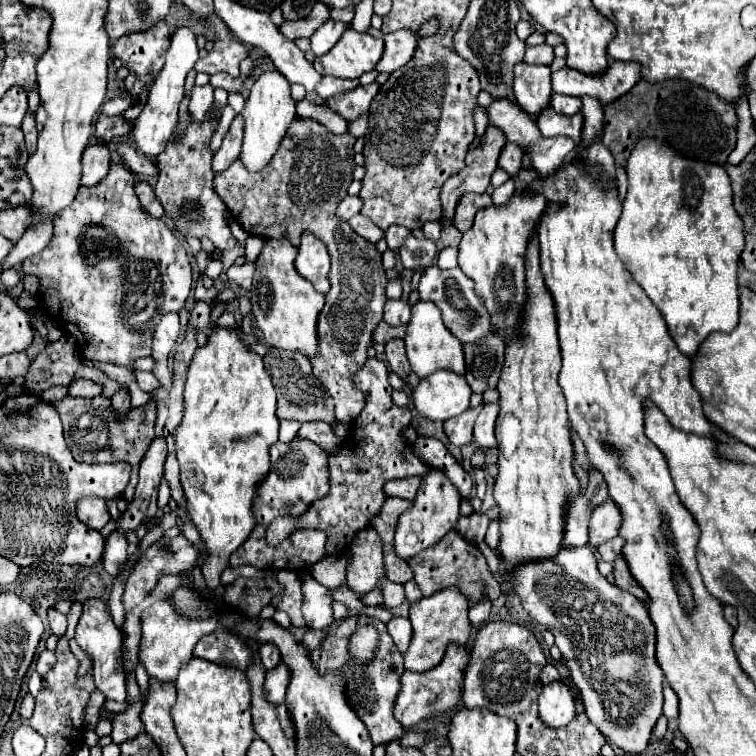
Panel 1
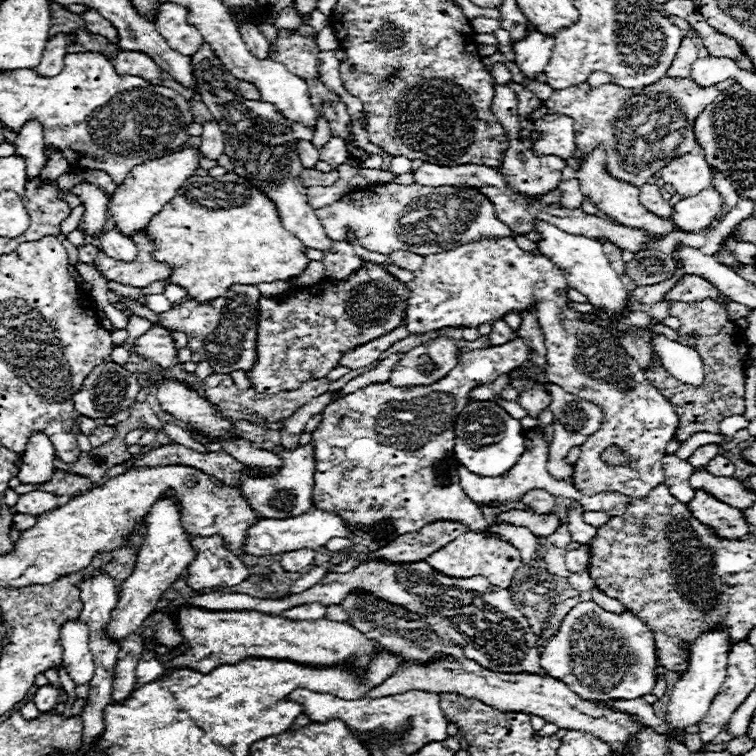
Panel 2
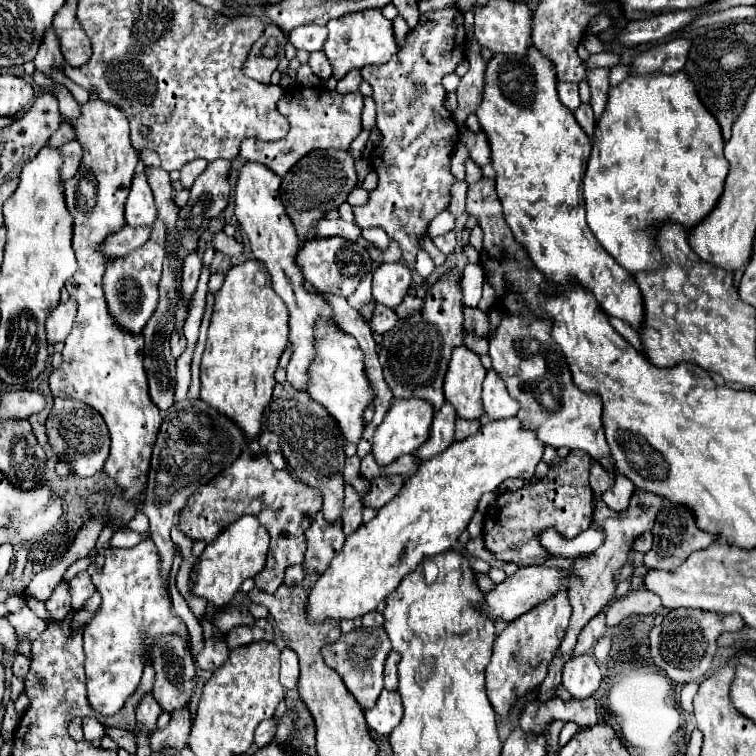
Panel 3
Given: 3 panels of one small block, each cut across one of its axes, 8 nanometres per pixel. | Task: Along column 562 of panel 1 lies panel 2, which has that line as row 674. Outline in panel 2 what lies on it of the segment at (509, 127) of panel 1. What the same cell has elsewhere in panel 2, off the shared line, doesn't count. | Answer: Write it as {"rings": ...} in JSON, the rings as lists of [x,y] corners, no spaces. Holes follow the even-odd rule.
{"rings":[[[144,650],[142,652],[142,660],[138,662],[138,668],[136,668],[136,678],[138,678],[138,686],[142,684],[148,684],[148,682],[154,682],[156,678],[164,676],[168,670],[162,668],[162,664],[158,662],[156,654],[150,652],[150,650]]]}

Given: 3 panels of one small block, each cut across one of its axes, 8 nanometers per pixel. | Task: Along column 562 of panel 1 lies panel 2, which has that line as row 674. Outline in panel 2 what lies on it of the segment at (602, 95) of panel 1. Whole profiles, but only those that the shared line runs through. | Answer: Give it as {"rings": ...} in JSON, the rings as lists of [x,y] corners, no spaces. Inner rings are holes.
{"rings":[[[80,620],[62,626],[60,642],[64,648],[64,666],[76,686],[88,684],[94,676],[94,658],[88,648],[88,626]]]}

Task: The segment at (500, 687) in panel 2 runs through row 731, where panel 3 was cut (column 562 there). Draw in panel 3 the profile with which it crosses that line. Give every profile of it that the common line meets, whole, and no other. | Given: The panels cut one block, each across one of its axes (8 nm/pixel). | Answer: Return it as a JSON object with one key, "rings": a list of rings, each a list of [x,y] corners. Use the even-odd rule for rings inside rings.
{"rings":[[[560,588],[552,598],[548,598],[548,602],[542,602],[540,606],[534,606],[532,610],[522,614],[518,620],[512,620],[496,638],[492,660],[486,666],[486,690],[492,708],[502,720],[510,714],[510,706],[516,698],[524,696],[546,678],[548,664],[558,652],[560,638],[564,638],[564,630],[568,628],[572,614],[566,592],[568,590]]]}

